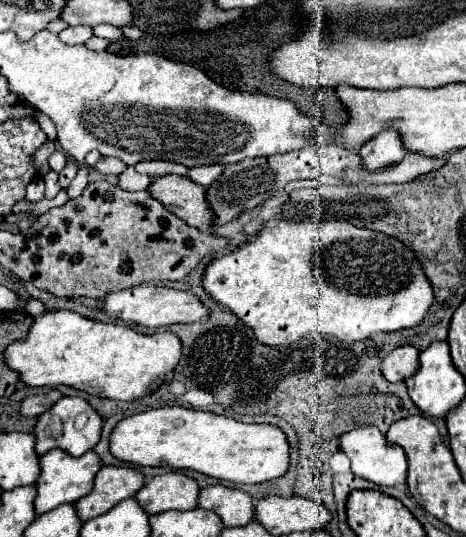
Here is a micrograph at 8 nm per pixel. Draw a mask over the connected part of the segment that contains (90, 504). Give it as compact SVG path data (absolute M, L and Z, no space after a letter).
M103 467L97 473L95 487L85 499L75 503L75 509L83 521L99 517L113 509L123 499L135 497L135 493L145 485L143 473L131 467Z

